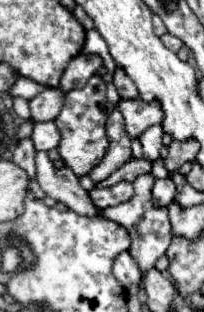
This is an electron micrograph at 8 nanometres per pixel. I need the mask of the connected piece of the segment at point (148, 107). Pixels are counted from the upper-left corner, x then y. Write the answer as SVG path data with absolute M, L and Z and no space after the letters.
M121 98L115 104L115 108L123 114L125 126L127 126L127 132L129 132L131 138L137 138L149 126L163 122L163 110L161 110L157 100L145 102L141 98L137 98L137 100Z

